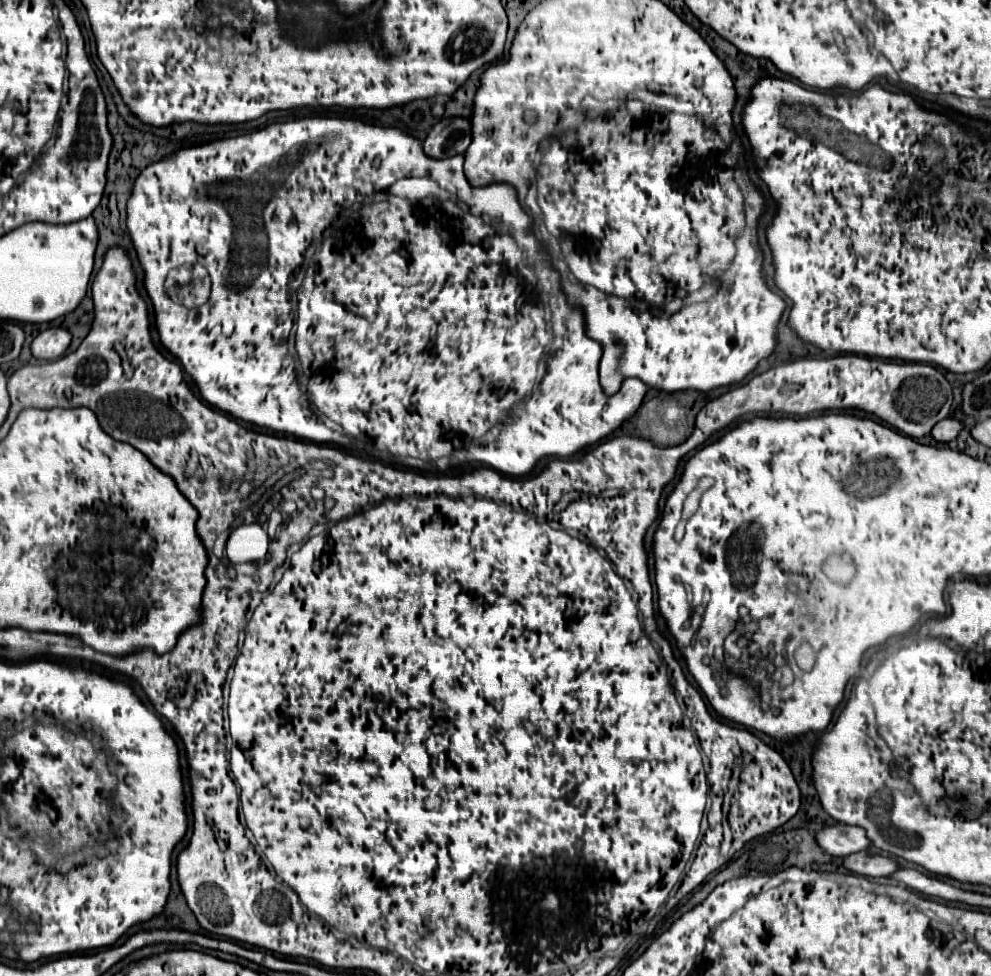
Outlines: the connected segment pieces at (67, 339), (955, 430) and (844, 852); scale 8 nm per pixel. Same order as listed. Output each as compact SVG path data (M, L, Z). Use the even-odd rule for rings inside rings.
M47 328L37 334L31 344L31 354L37 360L57 360L71 344L71 334L65 328Z
M945 418L941 420L933 430L931 430L931 436L937 440L937 442L951 442L957 438L961 430L961 422L953 420L953 418Z
M833 824L815 834L815 840L823 852L829 856L849 856L849 852L867 850L867 836L861 828Z

